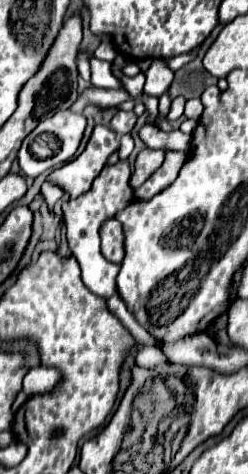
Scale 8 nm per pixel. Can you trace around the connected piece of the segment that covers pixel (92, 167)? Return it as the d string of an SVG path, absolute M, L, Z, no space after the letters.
M100 124L94 128L84 152L64 166L56 168L48 180L58 184L66 194L70 194L70 198L76 198L90 188L92 180L98 176L98 172L118 146L120 142L116 134L108 126Z

